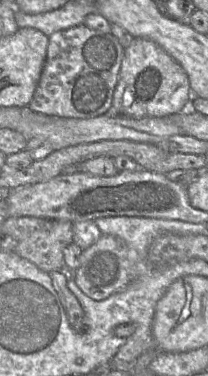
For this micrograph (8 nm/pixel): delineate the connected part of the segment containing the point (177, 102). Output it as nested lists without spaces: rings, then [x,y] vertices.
[[[135,38],[124,49],[112,105],[104,116],[124,116],[133,119],[164,118],[186,110],[190,84],[183,67],[161,46],[146,38]]]

